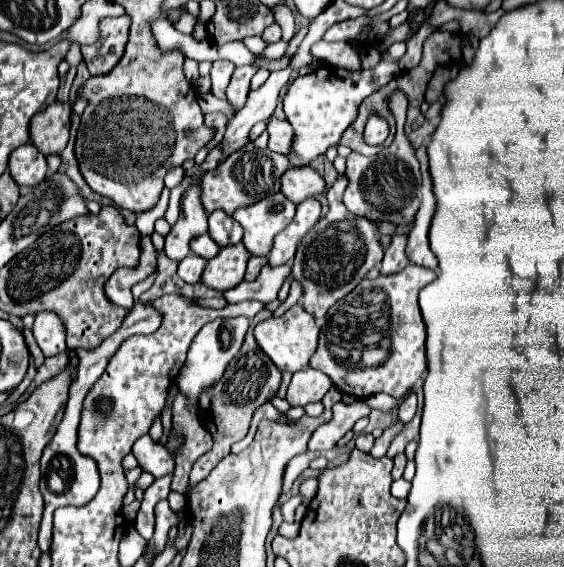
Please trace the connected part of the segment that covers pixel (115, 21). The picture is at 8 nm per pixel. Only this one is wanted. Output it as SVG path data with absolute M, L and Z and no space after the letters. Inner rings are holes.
M117 16L117 18L103 18L101 20L101 38L81 48L83 62L87 64L87 70L91 76L103 76L109 74L111 68L117 66L117 60L121 60L125 52L125 44L129 38L129 16Z

